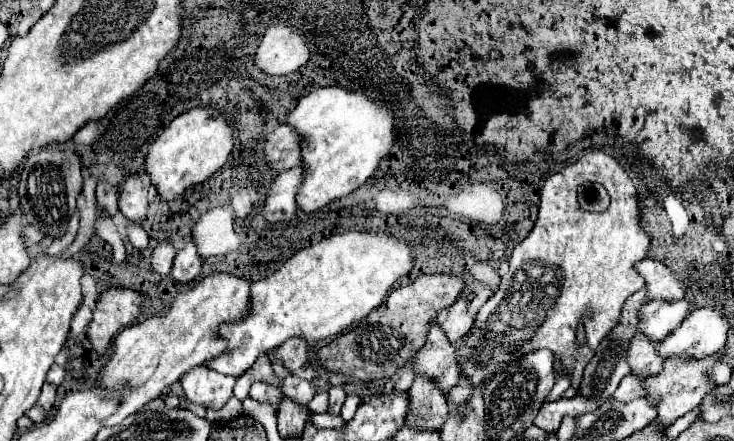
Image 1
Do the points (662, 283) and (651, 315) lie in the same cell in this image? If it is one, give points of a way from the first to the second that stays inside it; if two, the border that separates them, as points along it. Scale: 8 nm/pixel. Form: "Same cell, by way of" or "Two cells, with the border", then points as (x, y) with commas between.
Two cells, with the border (647, 302), (650, 302), (654, 299), (678, 300), (683, 299), (685, 296)

